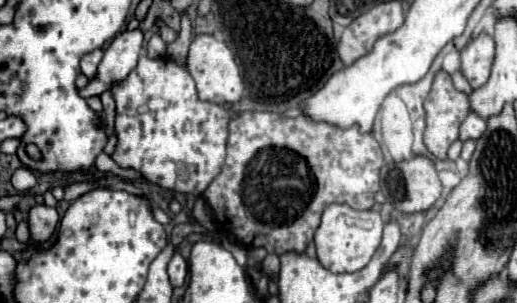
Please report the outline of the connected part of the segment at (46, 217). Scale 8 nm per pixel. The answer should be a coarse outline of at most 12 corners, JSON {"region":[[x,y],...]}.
{"region":[[35,205],[29,229],[35,243],[47,243],[59,225],[57,209]]}

